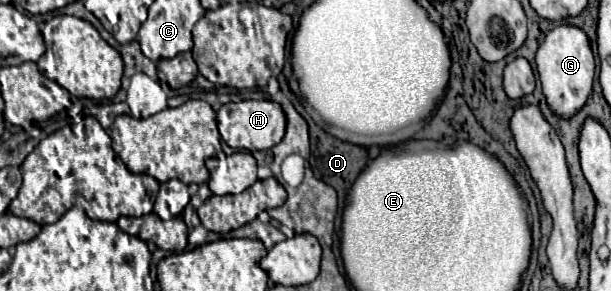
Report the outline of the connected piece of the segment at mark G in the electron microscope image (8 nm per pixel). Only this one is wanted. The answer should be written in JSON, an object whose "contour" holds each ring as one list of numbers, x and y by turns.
{"contour":[[573,24,555,26,553,30,547,32,545,40,539,44,535,62,549,108,563,118,571,118,575,112,579,112,585,106,587,96,591,94,595,74,595,58,587,34]]}

